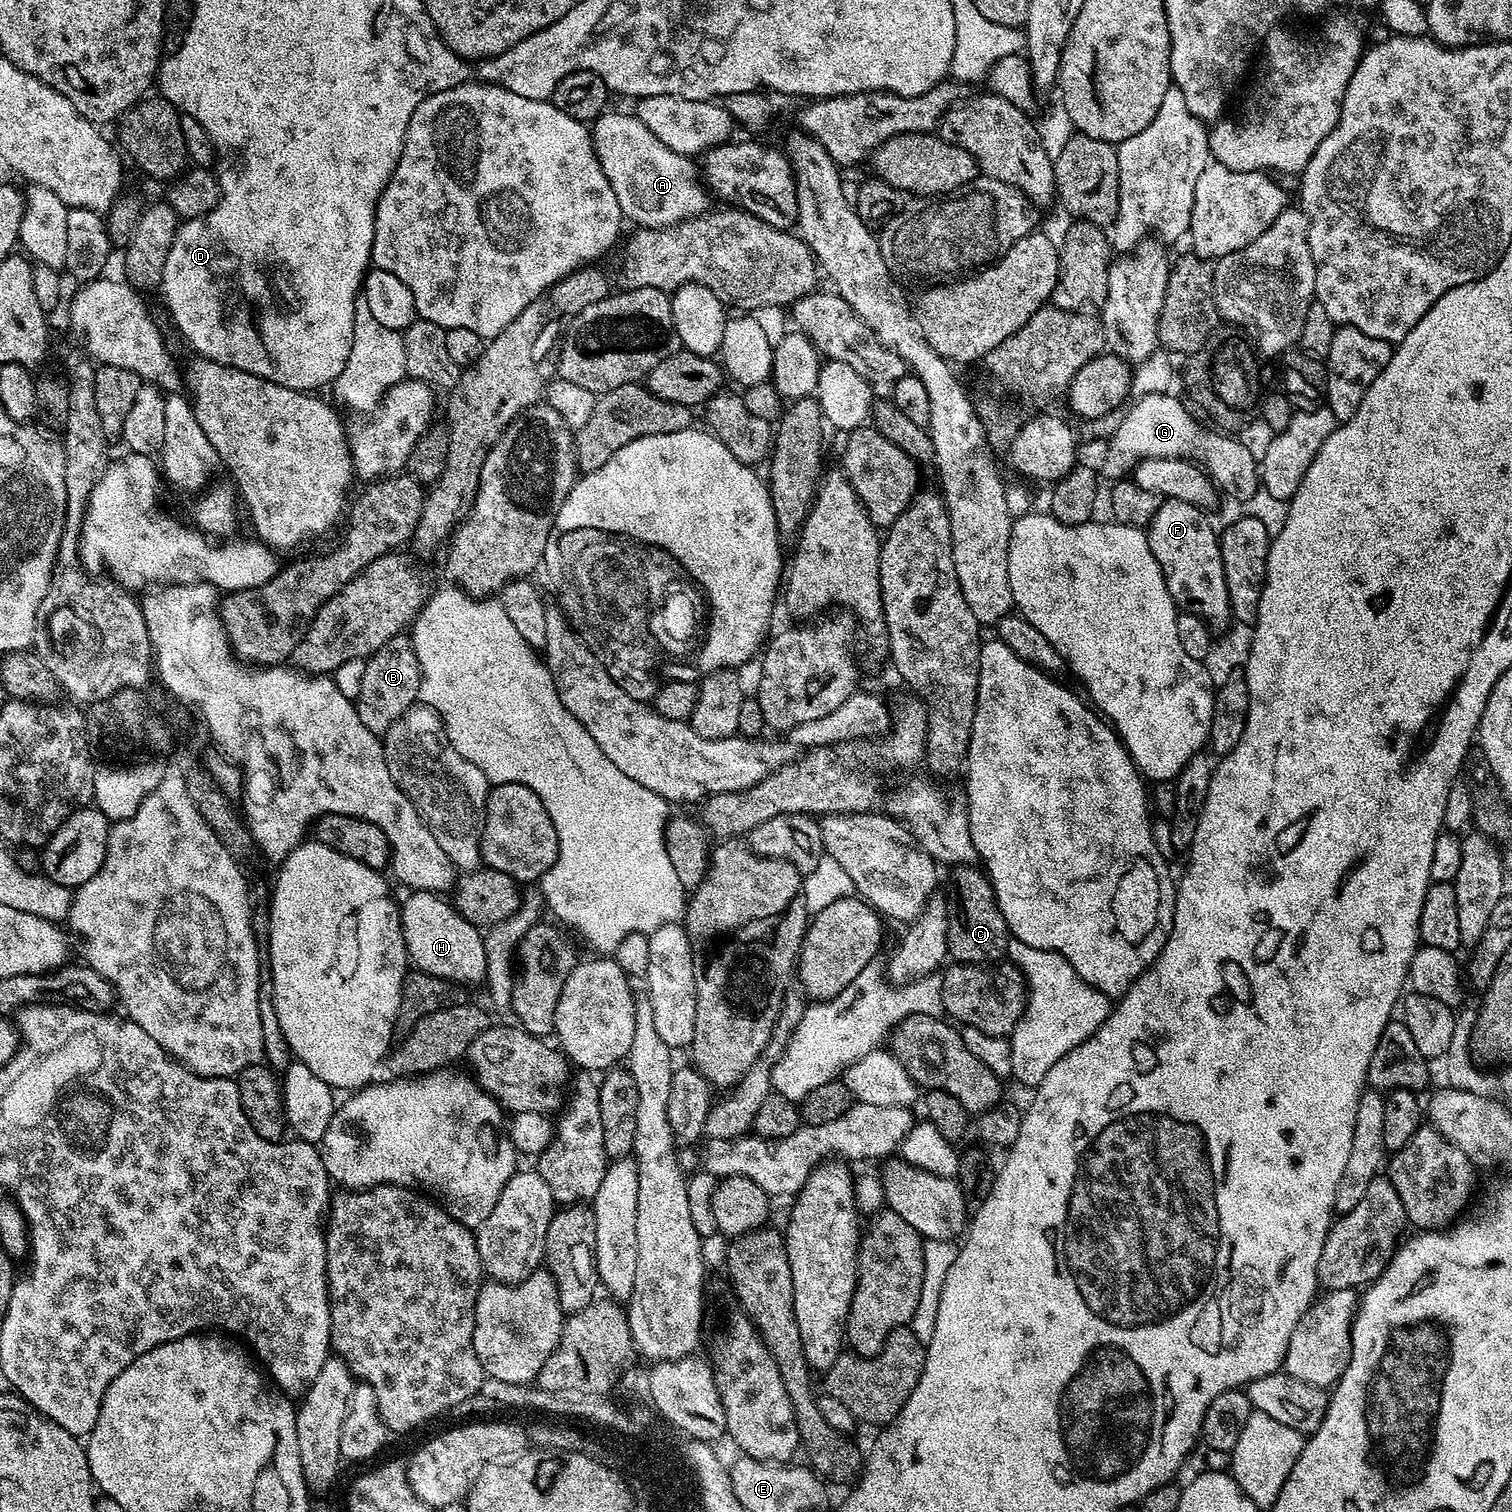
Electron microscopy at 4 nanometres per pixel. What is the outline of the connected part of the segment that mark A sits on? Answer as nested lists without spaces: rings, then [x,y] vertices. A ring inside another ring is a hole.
[[[606,110],[597,116],[591,125],[592,144],[600,156],[600,165],[614,190],[614,198],[618,198],[621,217],[625,221],[633,220],[633,225],[642,228],[669,228],[671,224],[681,224],[689,217],[700,216],[709,211],[710,192],[698,175],[698,168],[687,156],[678,154],[660,142],[635,114],[628,116],[624,112]]]

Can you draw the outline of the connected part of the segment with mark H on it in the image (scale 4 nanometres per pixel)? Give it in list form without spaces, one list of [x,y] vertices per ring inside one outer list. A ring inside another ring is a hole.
[[[411,891],[400,906],[400,924],[409,961],[417,971],[462,986],[483,983],[487,972],[484,936],[481,929],[461,916],[441,895]]]

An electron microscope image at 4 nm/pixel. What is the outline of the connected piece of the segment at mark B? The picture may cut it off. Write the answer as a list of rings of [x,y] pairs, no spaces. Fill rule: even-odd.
[[[401,634],[390,638],[379,652],[367,657],[364,673],[360,676],[360,689],[354,692],[354,703],[362,726],[375,736],[383,737],[384,733],[406,714],[408,709],[417,703],[420,695],[420,663],[412,645],[412,637]]]

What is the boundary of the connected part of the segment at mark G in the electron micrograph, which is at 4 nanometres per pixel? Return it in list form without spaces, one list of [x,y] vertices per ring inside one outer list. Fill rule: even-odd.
[[[1172,392],[1144,395],[1135,401],[1136,404],[1133,407],[1130,406],[1127,409],[1127,414],[1123,423],[1121,423],[1121,427],[1106,442],[1106,454],[1102,468],[1100,467],[1101,473],[1110,477],[1110,480],[1118,480],[1125,477],[1135,467],[1137,461],[1146,457],[1178,457],[1180,459],[1189,459],[1202,465],[1215,482],[1222,484],[1223,491],[1226,494],[1228,492],[1237,502],[1243,502],[1251,498],[1260,488],[1260,466],[1258,461],[1250,454],[1250,450],[1243,446],[1240,440],[1233,435],[1211,427],[1208,427],[1209,429],[1204,428],[1192,416],[1185,404],[1174,395],[1175,393]]]

